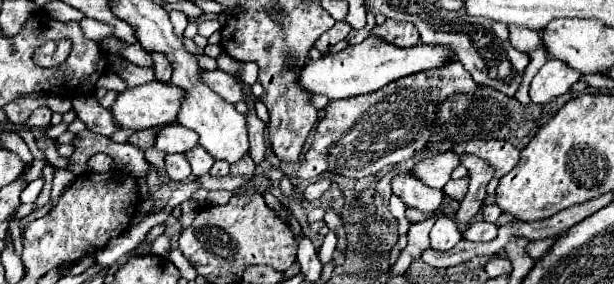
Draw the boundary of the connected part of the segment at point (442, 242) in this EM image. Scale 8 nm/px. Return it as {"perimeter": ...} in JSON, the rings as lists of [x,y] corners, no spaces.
{"perimeter":[[[446,216],[446,218],[436,220],[436,224],[434,224],[432,232],[430,232],[430,240],[432,240],[432,248],[450,250],[450,248],[456,246],[456,242],[462,240],[462,236],[460,236],[460,230],[454,224],[454,220],[450,220]]]}

